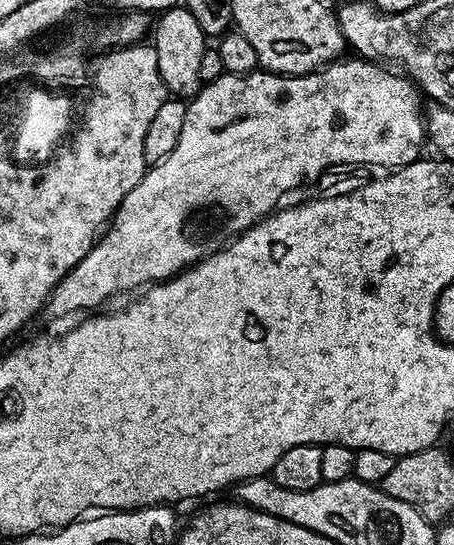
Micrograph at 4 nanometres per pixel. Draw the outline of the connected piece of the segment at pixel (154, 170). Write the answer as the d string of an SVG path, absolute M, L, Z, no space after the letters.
M342 57L336 63L329 63L321 70L311 72L310 75L276 75L273 71L258 69L252 71L250 75L226 73L215 81L204 84L201 90L188 100L187 118L179 133L179 141L175 145L175 150L163 161L152 164L146 170L145 176L139 181L139 185L135 185L135 189L131 189L131 193L127 193L127 197L123 197L123 201L117 212L114 213L109 226L105 228L101 238L87 253L87 257L83 257L83 261L79 261L79 265L75 265L75 269L71 269L71 273L67 273L67 277L63 277L63 281L59 281L59 285L55 285L55 289L49 294L48 303L43 308L44 314L46 316L48 314L73 315L76 311L93 313L104 308L106 306L104 303L108 299L113 299L116 295L123 294L124 291L134 290L133 292L136 292L138 289L144 289L154 283L162 283L164 279L170 279L171 276L186 271L200 259L206 259L208 255L212 255L230 239L235 239L238 235L243 234L248 227L254 227L266 215L273 214L275 208L282 202L280 199L288 191L293 191L300 183L305 183L308 179L323 174L328 167L345 167L348 163L366 163L369 167L396 169L422 158L421 146L426 146L427 136L423 102L421 103L423 95L418 85L412 79L388 66L370 63L369 60L360 57L349 58Z

